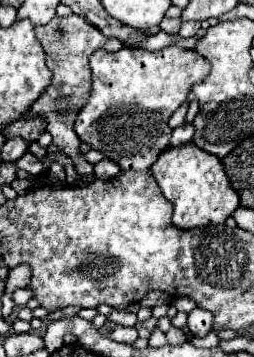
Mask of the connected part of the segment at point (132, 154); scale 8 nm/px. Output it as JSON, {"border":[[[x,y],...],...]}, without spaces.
{"border":[[[175,45],[161,51],[123,47],[117,53],[95,51],[91,71],[91,95],[77,115],[75,133],[93,149],[107,153],[107,159],[123,171],[147,171],[169,147],[173,129],[167,121],[187,99],[189,89],[209,75],[211,65],[197,51]]]}

